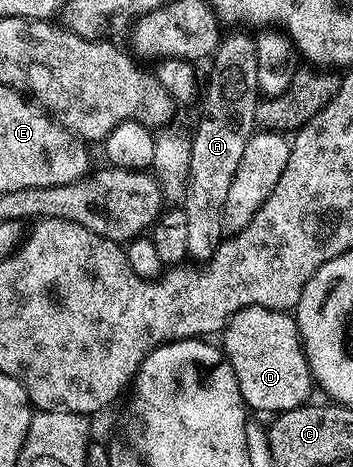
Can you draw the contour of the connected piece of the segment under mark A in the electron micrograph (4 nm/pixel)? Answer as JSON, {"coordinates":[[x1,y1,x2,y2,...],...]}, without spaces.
{"coordinates":[[225,32,220,38,220,46,216,48,215,53,210,58,212,70,208,73,208,86,203,86,202,101,204,97,204,106,200,109,200,122,196,125,196,130,191,130,192,150,190,151,190,167,188,168,188,186,184,192,182,208,186,215,186,247,188,248,188,256,193,262,203,263,212,257,214,251,218,249,221,241,226,236,224,228,224,208,226,207,226,194,230,192,230,183,234,180,234,171,238,171,238,163,242,163,242,151,246,151,246,143,252,138,252,134,257,132,256,124,256,108,262,99,260,88,258,87,258,55,256,54,256,38,251,32,248,33,228,33]]}

